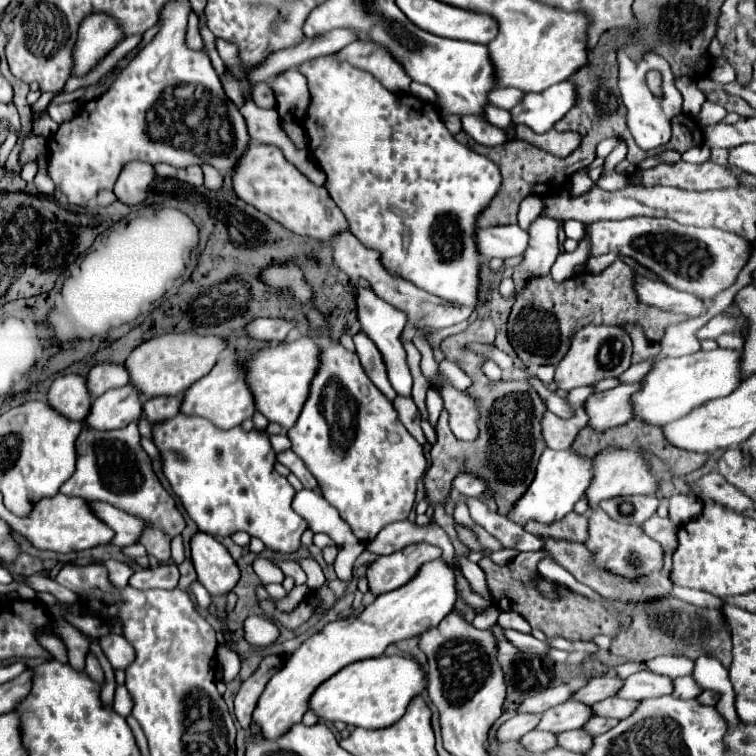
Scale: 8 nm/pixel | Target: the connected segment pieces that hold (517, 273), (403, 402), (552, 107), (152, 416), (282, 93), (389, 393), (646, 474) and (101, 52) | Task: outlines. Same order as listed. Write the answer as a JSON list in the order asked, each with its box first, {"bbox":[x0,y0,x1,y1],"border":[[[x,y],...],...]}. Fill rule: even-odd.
[{"bbox":[514,218,559,298],"border":[[[536,218],[530,224],[530,244],[524,252],[524,258],[518,266],[514,266],[514,298],[522,288],[526,286],[526,280],[532,280],[532,276],[546,276],[550,274],[552,264],[559,253],[559,222]]]},{"bbox":[394,396,426,446],"border":[[[398,396],[394,400],[394,408],[396,408],[402,424],[406,426],[406,430],[418,440],[418,444],[424,446],[426,444],[426,438],[424,438],[424,432],[420,428],[420,412],[418,412],[414,400],[412,398],[404,398],[404,396]]]},{"bbox":[512,82,578,132],"border":[[[570,82],[554,84],[542,92],[526,94],[524,100],[512,108],[514,124],[526,124],[534,132],[550,130],[574,106],[578,88]]]},{"bbox":[144,396,184,424],"border":[[[156,396],[154,400],[144,402],[144,416],[150,420],[150,424],[156,424],[166,418],[174,418],[180,412],[184,396]]]},{"bbox":[270,68,310,122],"border":[[[290,68],[276,76],[270,86],[278,100],[280,118],[288,122],[298,122],[310,104],[306,78],[298,72],[298,68]]]},{"bbox":[354,332,396,402],"border":[[[358,332],[354,336],[354,344],[356,344],[356,352],[360,356],[360,364],[366,372],[366,376],[372,380],[372,384],[392,402],[396,398],[396,392],[394,388],[390,386],[388,382],[388,376],[386,376],[386,366],[382,362],[382,354],[380,350],[374,346],[374,342],[364,334],[364,332]]]},{"bbox":[586,448,660,506],"border":[[[608,448],[602,450],[602,454],[596,458],[596,476],[586,492],[590,506],[598,506],[600,500],[612,498],[612,496],[626,496],[626,494],[656,494],[660,488],[660,478],[652,474],[648,462],[642,454],[634,450],[618,450]]]},{"bbox":[72,14,124,76],"border":[[[90,14],[80,22],[78,38],[74,44],[74,72],[72,76],[86,76],[90,70],[98,66],[100,60],[104,60],[122,40],[124,40],[124,28],[110,16],[110,14]],[[106,26],[112,26],[114,30],[106,30]]]}]

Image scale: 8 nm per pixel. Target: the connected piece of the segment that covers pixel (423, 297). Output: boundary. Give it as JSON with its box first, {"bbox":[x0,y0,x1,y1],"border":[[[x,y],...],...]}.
{"bbox":[332,232,472,330],"border":[[[344,232],[340,236],[334,238],[332,242],[332,248],[334,248],[334,262],[340,266],[342,272],[346,272],[352,280],[356,278],[364,278],[370,282],[372,290],[382,298],[386,300],[388,304],[392,304],[394,308],[402,310],[408,314],[408,322],[412,326],[416,326],[418,330],[428,326],[428,328],[446,328],[446,326],[452,326],[452,324],[458,324],[462,320],[466,320],[470,314],[472,314],[472,308],[466,308],[466,306],[458,306],[458,304],[452,304],[448,300],[442,300],[438,296],[432,296],[428,294],[426,290],[414,286],[410,280],[402,278],[402,276],[396,276],[396,274],[390,274],[382,262],[380,262],[380,252],[378,250],[372,250],[372,248],[366,248],[354,234],[350,232]]]}

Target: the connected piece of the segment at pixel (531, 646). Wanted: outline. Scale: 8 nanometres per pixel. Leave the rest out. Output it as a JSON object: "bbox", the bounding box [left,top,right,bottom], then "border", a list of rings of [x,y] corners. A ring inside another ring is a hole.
{"bbox":[504,630,548,654],"border":[[[504,630],[504,636],[508,642],[512,642],[520,652],[532,652],[532,654],[546,654],[548,652],[548,642],[536,640],[532,634],[522,634],[516,630]]]}

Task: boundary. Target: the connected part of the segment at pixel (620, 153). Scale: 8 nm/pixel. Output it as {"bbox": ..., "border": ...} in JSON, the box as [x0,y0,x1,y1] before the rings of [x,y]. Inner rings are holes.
{"bbox":[604,140,628,172],"border":[[[622,140],[622,142],[620,142],[620,144],[618,144],[610,154],[608,154],[606,164],[604,164],[604,172],[612,172],[614,166],[626,158],[626,152],[628,152],[628,148],[626,148],[626,142]]]}

